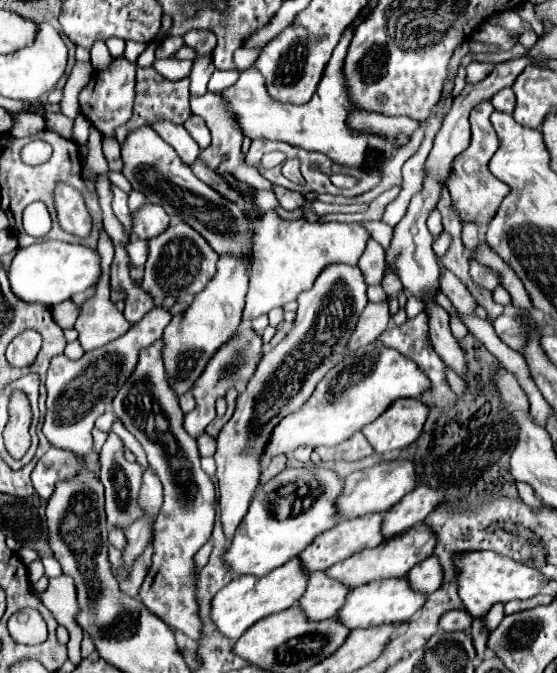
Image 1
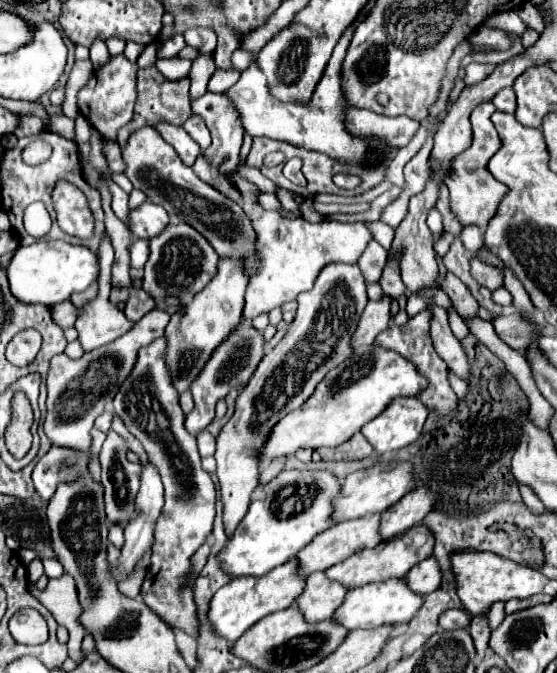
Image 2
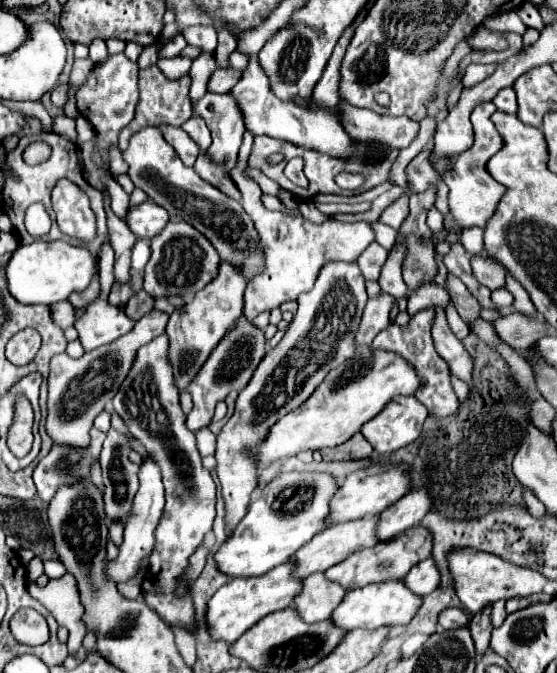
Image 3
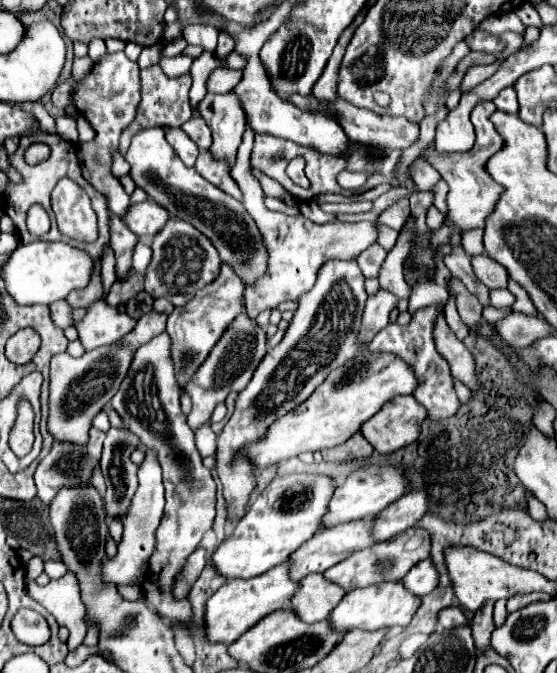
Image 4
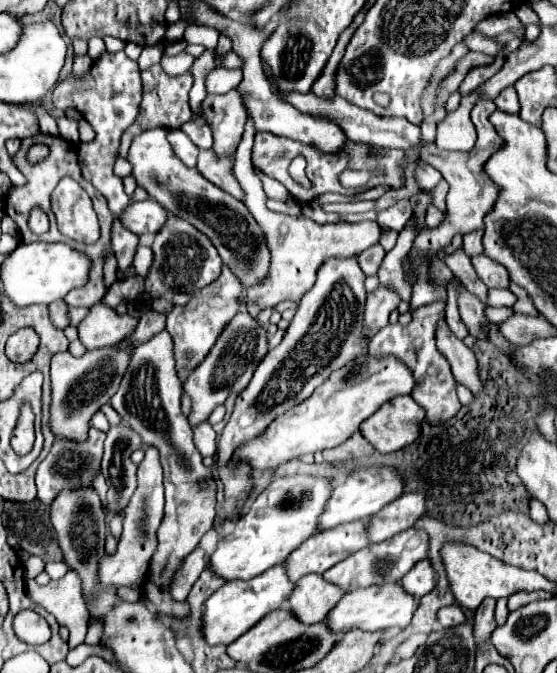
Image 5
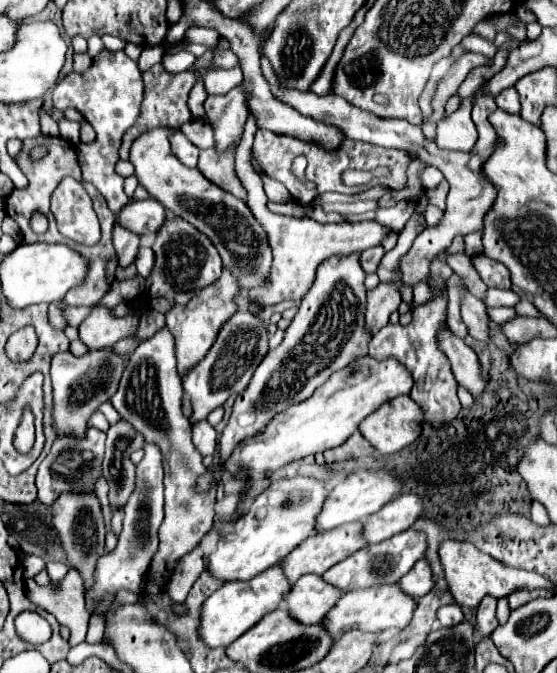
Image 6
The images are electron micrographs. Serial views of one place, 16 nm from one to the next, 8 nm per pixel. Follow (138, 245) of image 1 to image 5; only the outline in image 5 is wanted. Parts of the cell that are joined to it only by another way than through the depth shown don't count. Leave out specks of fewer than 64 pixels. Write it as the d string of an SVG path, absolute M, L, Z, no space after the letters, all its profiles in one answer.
M154 234L152 236L142 236L140 238L140 246L138 246L138 252L134 256L134 266L136 266L136 272L140 276L148 276L148 268L152 266L152 240L154 240Z

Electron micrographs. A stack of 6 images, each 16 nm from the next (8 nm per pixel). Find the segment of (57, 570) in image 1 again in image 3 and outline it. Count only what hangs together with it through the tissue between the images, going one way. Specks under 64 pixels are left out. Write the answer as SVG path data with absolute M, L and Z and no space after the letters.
M46 560L46 562L44 562L44 570L46 570L48 578L60 578L60 576L66 574L66 572L64 572L64 566L62 566L58 560Z

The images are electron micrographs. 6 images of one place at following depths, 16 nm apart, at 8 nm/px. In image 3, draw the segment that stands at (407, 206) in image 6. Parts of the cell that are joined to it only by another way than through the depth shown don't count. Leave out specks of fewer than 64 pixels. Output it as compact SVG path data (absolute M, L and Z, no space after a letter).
M404 194L400 200L396 200L392 206L388 206L382 216L380 222L392 226L394 230L400 228L400 224L404 222L404 216L408 216L408 194Z

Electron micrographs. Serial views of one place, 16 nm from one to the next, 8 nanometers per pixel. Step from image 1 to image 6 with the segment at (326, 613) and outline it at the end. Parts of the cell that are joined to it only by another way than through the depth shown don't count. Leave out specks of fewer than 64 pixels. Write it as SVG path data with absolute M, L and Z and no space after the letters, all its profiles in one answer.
M304 574L284 596L284 608L300 624L318 624L324 614L340 600L338 588L332 588L316 574Z

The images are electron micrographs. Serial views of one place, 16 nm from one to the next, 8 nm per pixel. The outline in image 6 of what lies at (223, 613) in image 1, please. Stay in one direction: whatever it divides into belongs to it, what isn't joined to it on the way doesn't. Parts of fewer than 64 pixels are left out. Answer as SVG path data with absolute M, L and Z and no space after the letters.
M272 566L246 582L222 584L222 588L216 590L202 604L198 638L210 648L218 648L218 646L226 648L236 638L240 638L248 628L252 628L264 614L276 610L278 604L282 602L282 596L288 592L288 588L290 588L290 582L286 580L286 576L278 566Z

